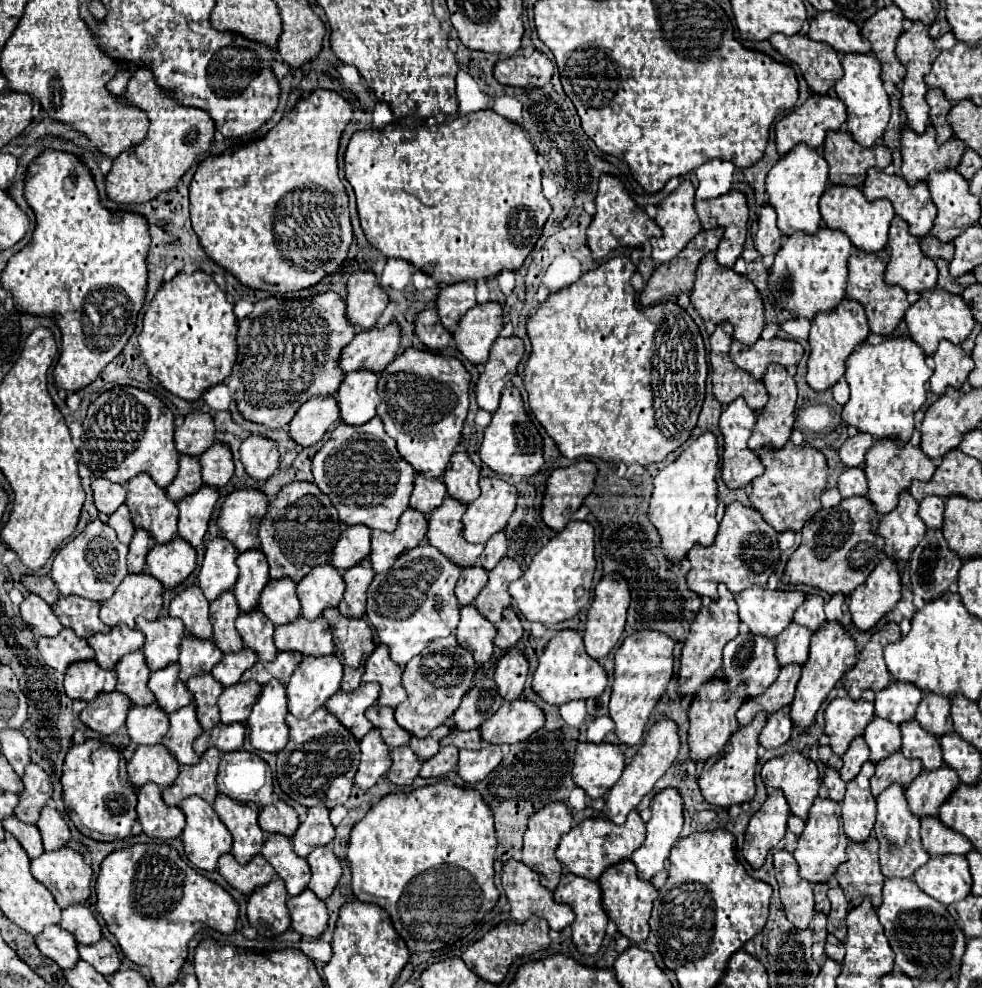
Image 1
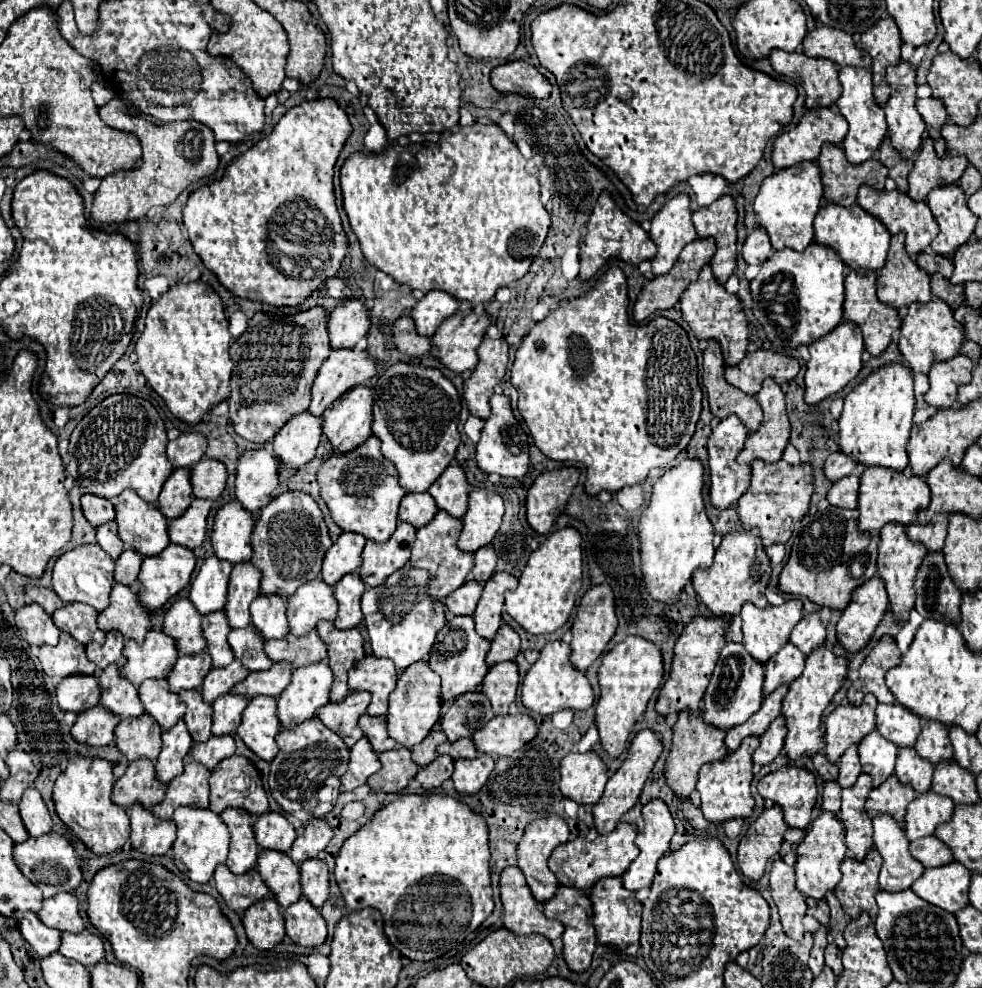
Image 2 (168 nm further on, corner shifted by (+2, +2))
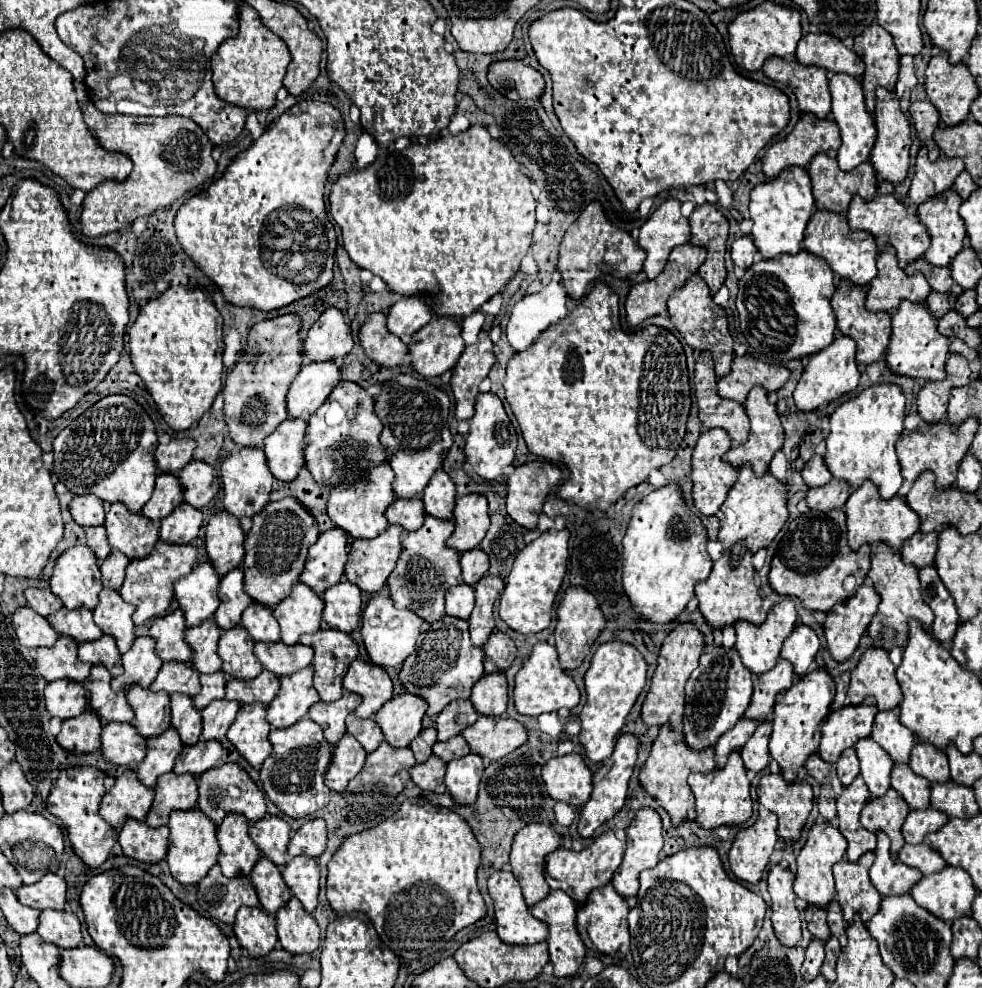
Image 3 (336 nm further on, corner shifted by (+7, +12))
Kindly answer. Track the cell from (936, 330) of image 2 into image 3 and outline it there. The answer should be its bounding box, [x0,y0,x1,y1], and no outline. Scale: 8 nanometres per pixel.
[885,302,949,380]

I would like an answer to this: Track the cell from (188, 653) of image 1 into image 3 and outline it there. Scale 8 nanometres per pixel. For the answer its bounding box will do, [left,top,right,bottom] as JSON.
[149,662,199,696]

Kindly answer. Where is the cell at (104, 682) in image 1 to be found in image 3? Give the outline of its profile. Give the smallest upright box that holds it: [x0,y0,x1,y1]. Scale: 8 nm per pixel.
[45,682,85,720]

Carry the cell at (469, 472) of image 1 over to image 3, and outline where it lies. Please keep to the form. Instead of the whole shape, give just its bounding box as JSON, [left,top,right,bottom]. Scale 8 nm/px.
[423,468,455,520]

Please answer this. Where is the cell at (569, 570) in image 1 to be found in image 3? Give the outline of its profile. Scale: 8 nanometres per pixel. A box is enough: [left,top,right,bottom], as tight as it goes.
[499,530,569,634]

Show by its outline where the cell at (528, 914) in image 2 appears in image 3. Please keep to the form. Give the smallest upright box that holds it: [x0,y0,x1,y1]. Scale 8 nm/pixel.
[489,870,547,944]

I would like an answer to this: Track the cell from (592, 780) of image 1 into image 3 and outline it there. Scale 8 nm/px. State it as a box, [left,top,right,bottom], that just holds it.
[543,754,593,808]

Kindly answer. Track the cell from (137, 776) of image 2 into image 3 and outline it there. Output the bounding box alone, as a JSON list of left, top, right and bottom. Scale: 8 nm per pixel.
[99,772,153,828]

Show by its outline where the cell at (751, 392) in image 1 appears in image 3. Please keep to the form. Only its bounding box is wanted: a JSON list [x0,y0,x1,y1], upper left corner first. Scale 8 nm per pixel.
[693,352,749,446]

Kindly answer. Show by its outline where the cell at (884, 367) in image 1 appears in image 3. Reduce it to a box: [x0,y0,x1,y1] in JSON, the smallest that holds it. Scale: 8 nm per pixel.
[823,384,905,498]

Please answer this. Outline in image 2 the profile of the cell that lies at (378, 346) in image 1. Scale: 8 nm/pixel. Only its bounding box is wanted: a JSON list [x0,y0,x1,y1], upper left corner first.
[310,350,378,416]

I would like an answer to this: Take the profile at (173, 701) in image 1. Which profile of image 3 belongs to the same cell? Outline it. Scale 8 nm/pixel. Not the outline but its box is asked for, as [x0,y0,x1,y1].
[127,686,169,738]

